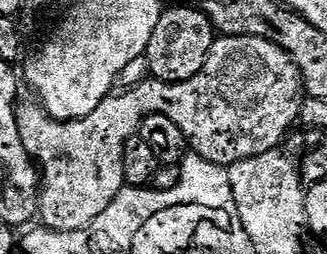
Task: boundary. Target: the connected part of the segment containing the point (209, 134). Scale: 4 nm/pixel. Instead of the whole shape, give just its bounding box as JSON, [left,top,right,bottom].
[16,35,307,231]

